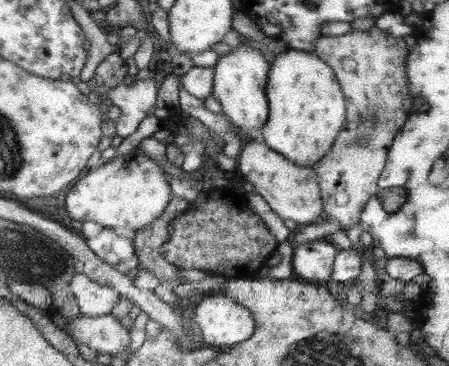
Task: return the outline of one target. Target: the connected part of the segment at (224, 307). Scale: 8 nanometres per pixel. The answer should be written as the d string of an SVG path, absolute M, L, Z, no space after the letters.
M224 294L197 299L193 321L201 328L198 340L202 345L222 349L247 341L256 329L249 309Z

